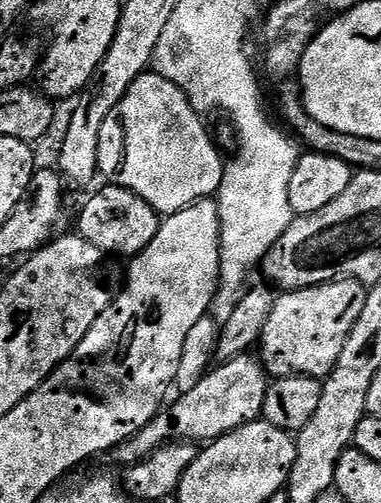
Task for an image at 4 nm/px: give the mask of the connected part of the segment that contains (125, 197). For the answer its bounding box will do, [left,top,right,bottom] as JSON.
[77,187,160,257]

